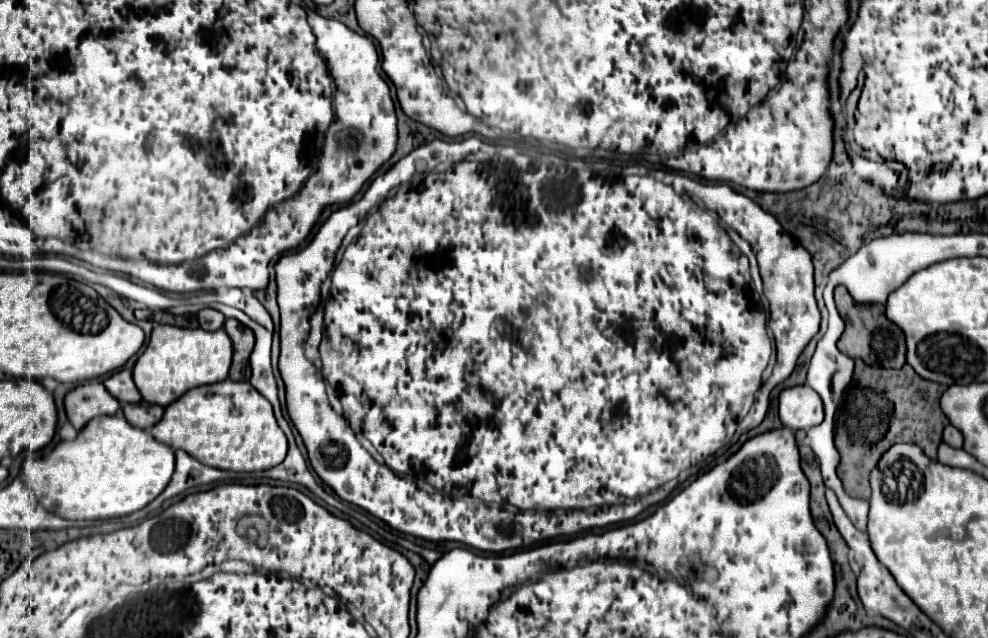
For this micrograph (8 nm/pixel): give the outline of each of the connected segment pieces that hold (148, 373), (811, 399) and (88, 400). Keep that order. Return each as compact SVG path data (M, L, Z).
M153 324L151 340L133 368L133 380L145 402L159 404L165 408L191 388L225 380L229 374L231 356L233 348L225 330L207 332L201 328L191 330Z
M793 386L779 394L779 418L793 430L809 430L823 422L823 402L813 388Z
M85 382L65 394L65 412L73 428L81 430L91 418L115 414L119 402L105 390L101 382Z

